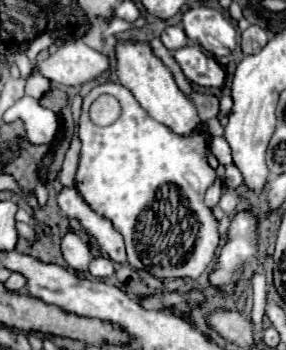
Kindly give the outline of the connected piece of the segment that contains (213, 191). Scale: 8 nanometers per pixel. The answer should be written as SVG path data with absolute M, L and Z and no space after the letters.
M214 181L214 183L208 187L206 195L204 195L204 201L206 201L206 205L208 205L208 207L214 207L214 205L218 203L220 195L222 195L222 183L220 183L220 181Z

